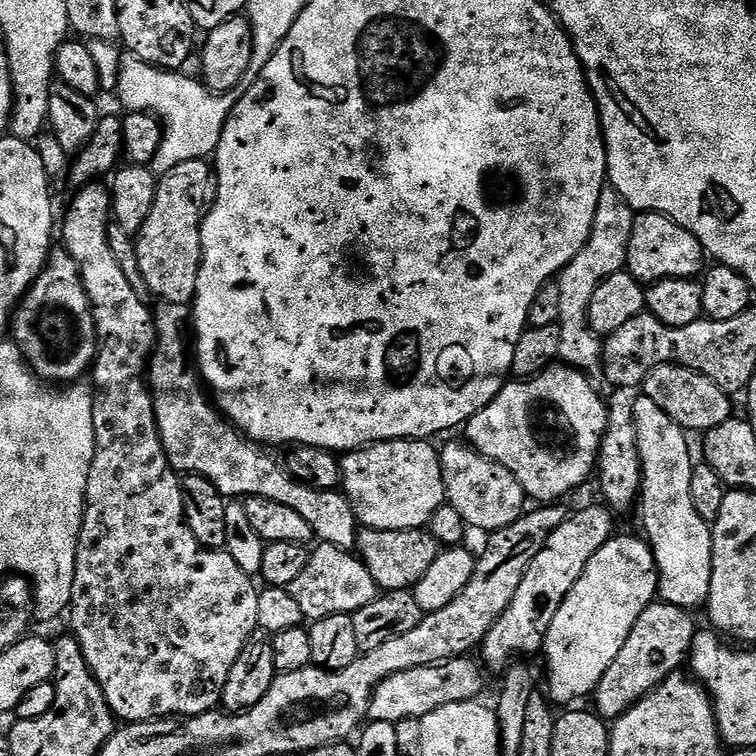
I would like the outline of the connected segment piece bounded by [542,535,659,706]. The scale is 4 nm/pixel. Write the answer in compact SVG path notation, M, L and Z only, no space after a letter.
M619 536L607 540L602 550L598 550L598 554L590 558L582 578L578 578L574 590L566 594L566 602L562 602L558 614L554 614L554 622L550 622L550 630L544 633L542 656L548 659L546 692L553 705L572 706L575 705L572 704L575 700L580 700L583 696L591 697L595 693L602 674L606 674L610 662L618 658L618 650L626 646L626 638L630 638L634 622L638 622L642 610L646 610L657 599L659 574L656 570L655 554L648 540L640 536L640 540L636 536Z

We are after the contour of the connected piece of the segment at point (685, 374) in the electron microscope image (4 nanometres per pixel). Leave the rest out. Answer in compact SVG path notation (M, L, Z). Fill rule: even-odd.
M656 362L649 368L652 369L644 376L643 395L649 396L688 434L703 434L714 426L722 426L722 422L733 419L733 397L706 374L675 362Z

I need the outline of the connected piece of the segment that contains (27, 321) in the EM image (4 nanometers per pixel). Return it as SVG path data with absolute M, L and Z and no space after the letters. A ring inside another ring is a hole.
M53 250L48 255L40 276L16 306L10 336L30 361L32 371L45 381L76 382L89 375L98 347L94 314L78 262L69 252Z

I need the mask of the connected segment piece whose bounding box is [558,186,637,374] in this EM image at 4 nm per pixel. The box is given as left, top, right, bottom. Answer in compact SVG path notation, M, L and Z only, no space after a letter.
M610 186L602 190L598 198L598 210L594 210L594 226L590 230L590 238L586 238L586 246L574 254L574 258L560 272L558 291L561 300L560 333L562 343L558 345L560 360L569 368L576 368L585 374L592 374L602 364L604 346L601 337L590 326L588 311L590 298L594 298L594 290L602 286L610 274L625 271L630 250L630 234L634 230L637 213L632 211L630 202L618 194Z

